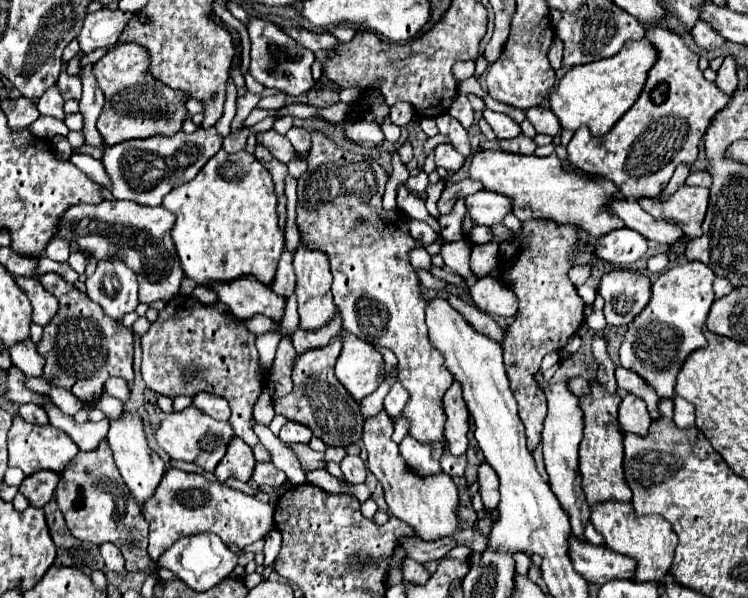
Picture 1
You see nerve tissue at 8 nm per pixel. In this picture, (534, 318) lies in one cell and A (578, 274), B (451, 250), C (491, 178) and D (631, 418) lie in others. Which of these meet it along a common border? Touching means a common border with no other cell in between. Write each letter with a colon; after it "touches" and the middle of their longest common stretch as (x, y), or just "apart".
A: touches (570, 279)
B: apart
C: touches (552, 221)
D: apart

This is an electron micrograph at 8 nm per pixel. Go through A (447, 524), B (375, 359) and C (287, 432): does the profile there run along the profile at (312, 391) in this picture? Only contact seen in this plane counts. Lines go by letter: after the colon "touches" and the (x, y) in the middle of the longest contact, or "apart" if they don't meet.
A: touches (362, 429)
B: touches (338, 378)
C: touches (302, 425)

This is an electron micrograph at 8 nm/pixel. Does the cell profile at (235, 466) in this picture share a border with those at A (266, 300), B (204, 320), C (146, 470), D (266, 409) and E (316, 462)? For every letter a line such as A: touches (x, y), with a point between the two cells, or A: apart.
A: apart
B: touches (244, 441)
C: apart
D: apart
E: apart

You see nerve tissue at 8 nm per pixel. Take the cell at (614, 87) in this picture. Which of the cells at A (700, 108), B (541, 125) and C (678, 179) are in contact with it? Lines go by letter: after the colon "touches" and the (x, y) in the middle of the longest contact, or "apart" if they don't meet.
A: touches (648, 72)
B: touches (556, 117)
C: apart

